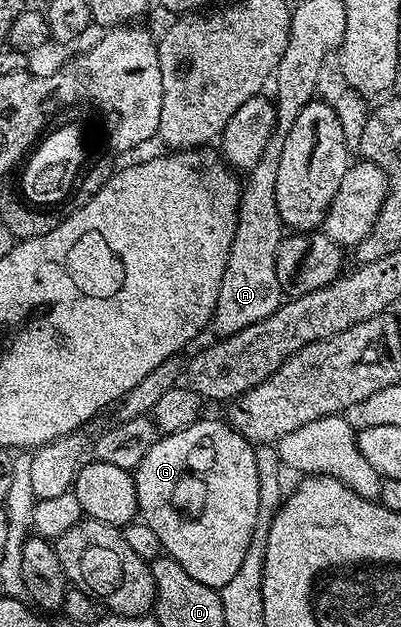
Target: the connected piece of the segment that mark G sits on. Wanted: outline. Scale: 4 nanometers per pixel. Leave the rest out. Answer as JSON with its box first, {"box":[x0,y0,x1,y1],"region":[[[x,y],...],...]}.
{"box":[134,417,259,589],"region":[[[202,417],[186,429],[157,438],[135,467],[134,474],[139,518],[158,533],[158,541],[162,541],[165,552],[178,561],[194,581],[219,589],[242,569],[242,561],[250,549],[258,514],[259,483],[253,444],[231,422],[219,423],[208,418]]]}

